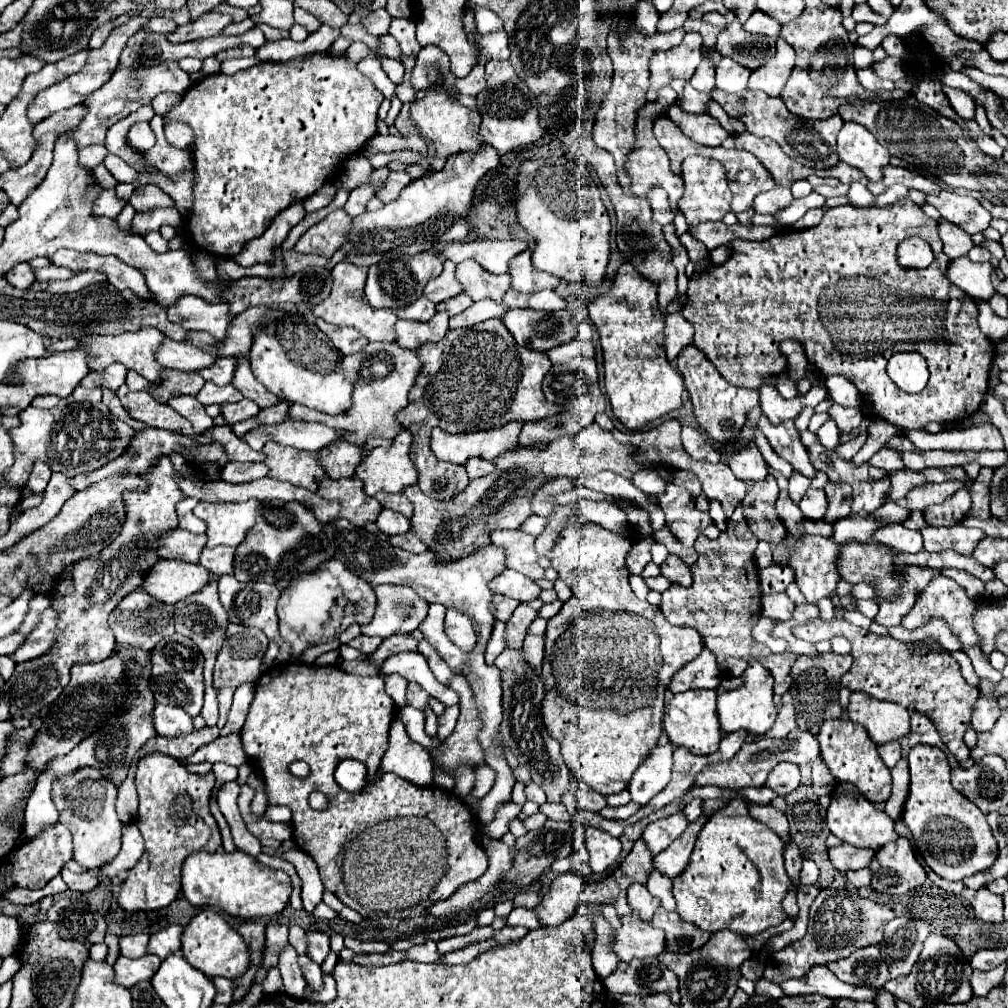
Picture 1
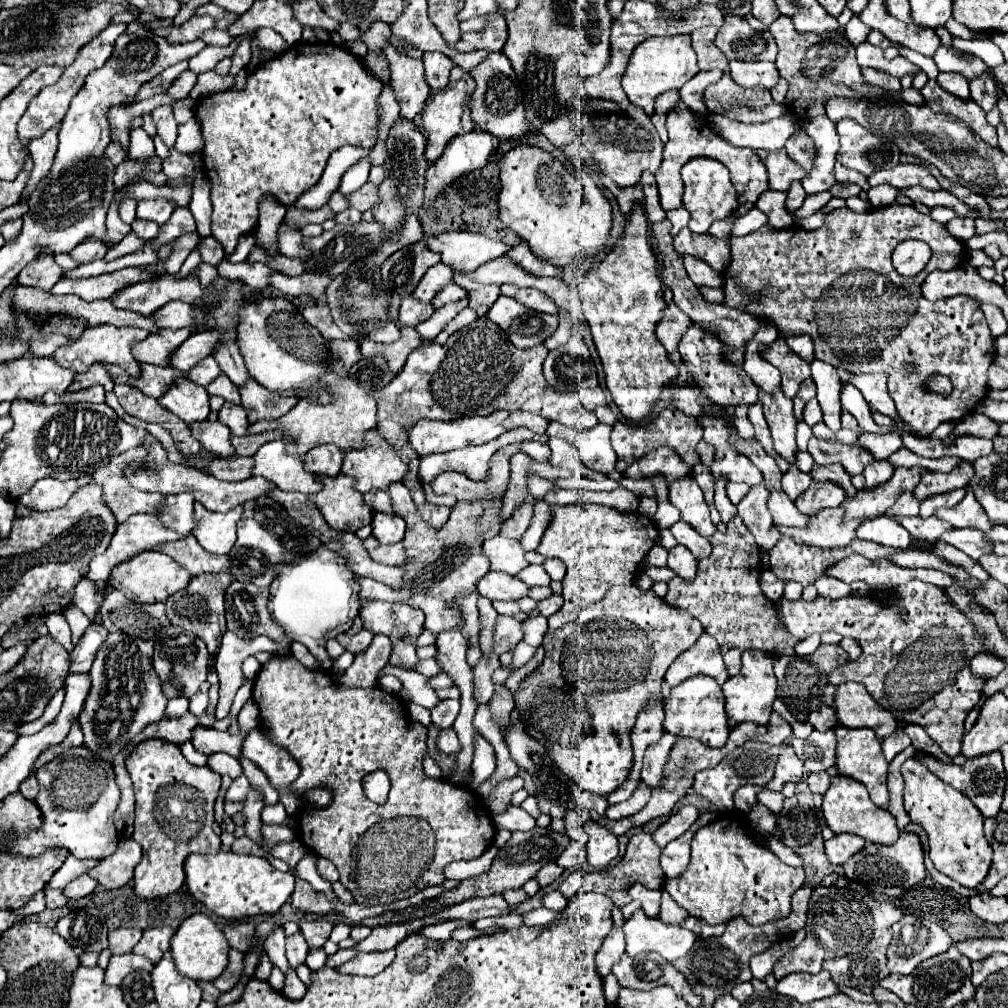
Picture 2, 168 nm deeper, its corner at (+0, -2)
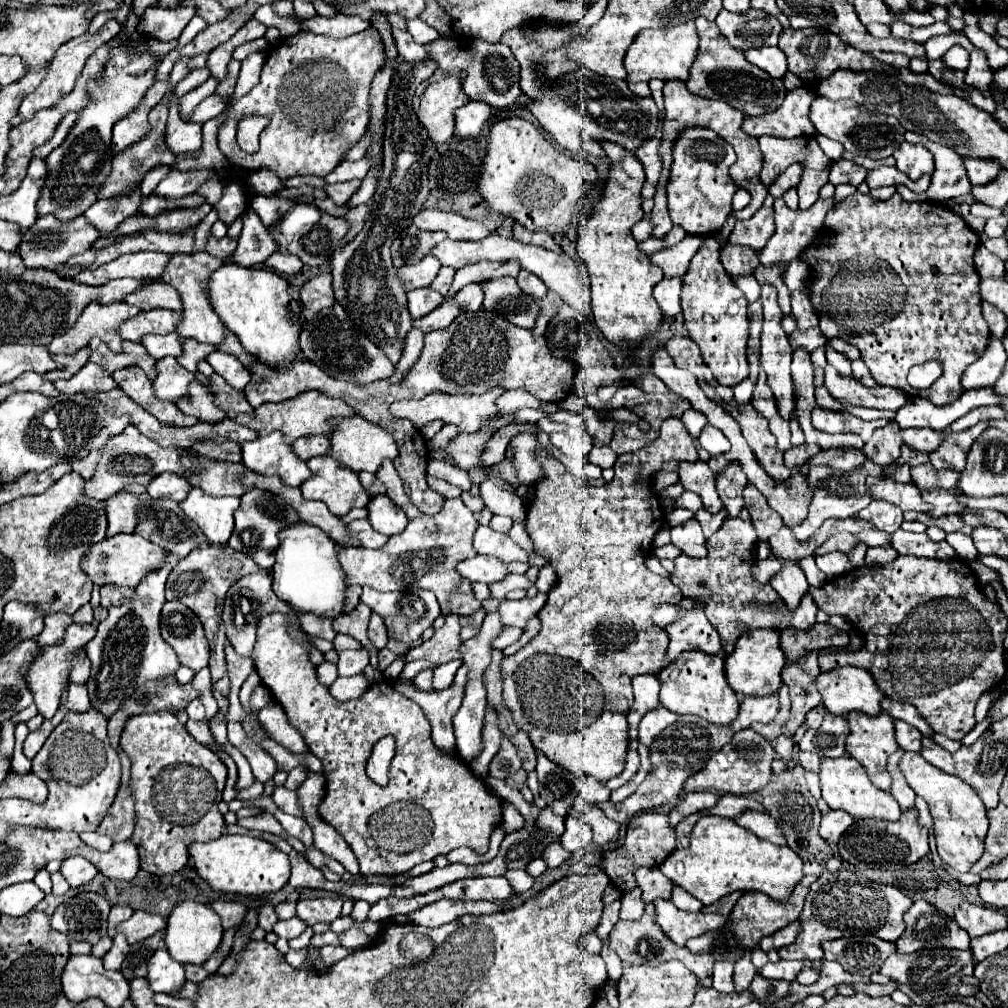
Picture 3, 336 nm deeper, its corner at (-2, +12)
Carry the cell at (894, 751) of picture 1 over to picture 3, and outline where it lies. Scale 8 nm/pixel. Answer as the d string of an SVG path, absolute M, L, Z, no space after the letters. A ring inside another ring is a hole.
M895 720L895 734L897 734L897 744L903 750L907 750L907 752L919 752L921 750L923 734L915 726L911 726L903 720Z

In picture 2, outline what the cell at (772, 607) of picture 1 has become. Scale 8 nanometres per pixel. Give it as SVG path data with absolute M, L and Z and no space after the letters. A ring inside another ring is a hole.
M915 580L907 586L897 586L897 592L901 596L901 606L897 608L881 604L875 596L845 596L839 600L819 596L813 602L803 598L781 598L777 602L777 610L783 626L799 640L809 638L811 634L823 634L823 630L857 640L863 654L831 672L831 684L863 684L883 708L891 710L899 720L923 726L941 750L955 758L961 754L965 734L963 722L969 710L979 702L985 686L985 678L977 678L969 672L969 656L983 652L981 642L975 628L953 604L947 602L941 588ZM903 610L909 614L905 624L899 622L899 614Z

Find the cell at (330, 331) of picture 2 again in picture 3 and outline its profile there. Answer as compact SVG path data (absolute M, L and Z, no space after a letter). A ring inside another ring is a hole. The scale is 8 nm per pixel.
M331 274L313 276L309 282L305 282L301 286L301 304L313 312L319 312L323 308L331 308L333 306L331 282L333 282Z

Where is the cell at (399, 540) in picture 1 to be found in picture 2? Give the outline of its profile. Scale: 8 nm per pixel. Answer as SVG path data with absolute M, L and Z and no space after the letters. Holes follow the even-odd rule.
M373 538L369 540L369 554L373 556L373 560L381 562L381 564L391 564L391 566L399 566L405 564L409 560L403 542L397 544L373 544Z

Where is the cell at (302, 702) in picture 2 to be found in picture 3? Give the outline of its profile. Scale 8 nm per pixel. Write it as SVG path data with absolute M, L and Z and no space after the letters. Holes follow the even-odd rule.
M269 614L259 620L251 660L261 682L283 706L289 724L303 736L309 752L323 764L327 790L319 804L321 820L331 824L349 842L353 852L367 850L367 846L375 846L375 838L367 830L371 814L383 810L383 806L391 806L391 802L405 802L409 806L423 806L431 814L431 842L423 846L423 862L461 846L485 854L491 832L503 822L503 800L455 752L439 750L433 744L431 724L421 706L399 694L393 684L375 682L355 700L335 700L329 688L317 680L315 666L309 660L311 648L311 636L303 630L301 636L291 638L291 620L287 614ZM389 734L396 740L395 756L389 770L389 784L379 786L367 778L365 764L375 742Z

